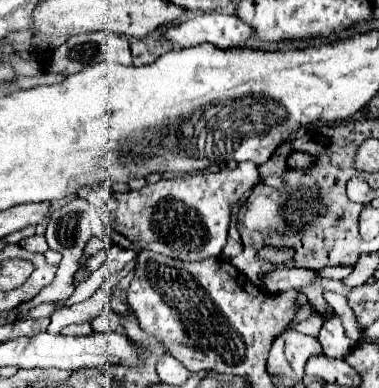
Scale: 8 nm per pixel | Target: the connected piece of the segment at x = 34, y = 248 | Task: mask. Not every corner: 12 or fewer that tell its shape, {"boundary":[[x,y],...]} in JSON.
{"boundary":[[34,234],[24,238],[20,246],[30,252],[46,252],[44,236]]}

